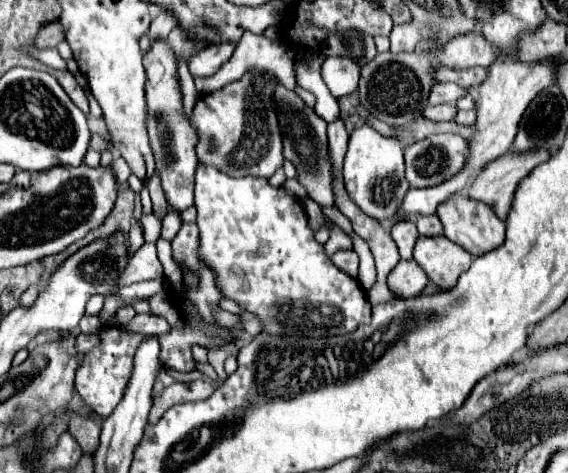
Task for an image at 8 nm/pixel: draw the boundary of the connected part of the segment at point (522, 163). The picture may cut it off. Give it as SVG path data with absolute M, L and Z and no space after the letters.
M508 151L506 155L502 155L500 159L488 163L476 177L476 181L462 191L462 195L468 195L470 199L476 199L476 201L482 201L482 203L488 203L492 205L492 211L496 211L496 217L506 221L506 215L508 215L508 209L512 205L512 197L514 197L514 191L518 187L518 183L536 167L540 165L542 161L546 161L550 157L548 151L530 151L530 153L524 153L524 155L516 155L514 151Z

